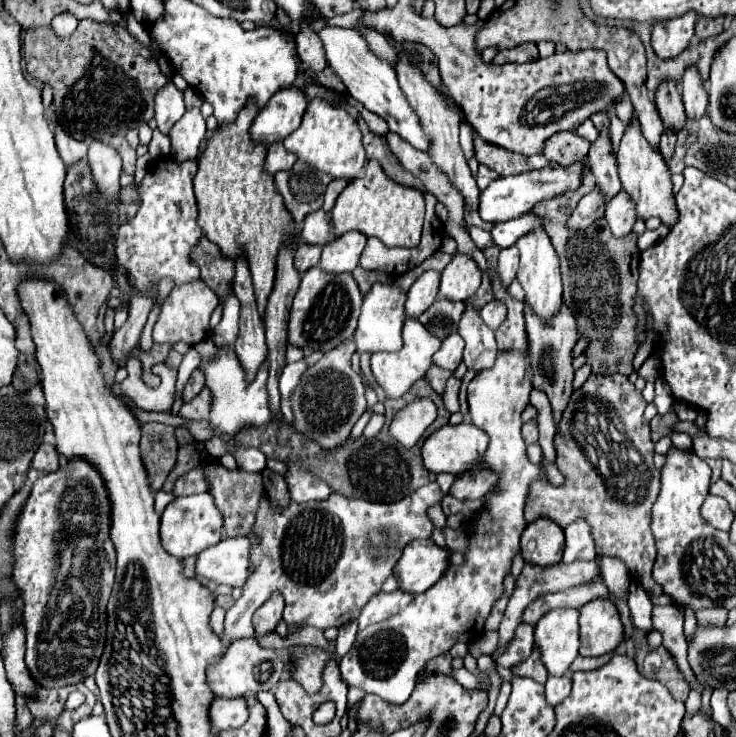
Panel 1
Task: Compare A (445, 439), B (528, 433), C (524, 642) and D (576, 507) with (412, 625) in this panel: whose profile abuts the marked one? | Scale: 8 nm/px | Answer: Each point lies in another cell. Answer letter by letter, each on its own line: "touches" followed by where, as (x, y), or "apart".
A: touches (483, 431)
B: touches (521, 435)
C: apart
D: touches (526, 497)

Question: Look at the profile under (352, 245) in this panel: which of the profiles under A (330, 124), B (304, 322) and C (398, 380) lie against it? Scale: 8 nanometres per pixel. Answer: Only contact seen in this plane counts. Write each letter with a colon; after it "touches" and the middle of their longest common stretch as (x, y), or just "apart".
A: apart
B: touches (333, 272)
C: apart

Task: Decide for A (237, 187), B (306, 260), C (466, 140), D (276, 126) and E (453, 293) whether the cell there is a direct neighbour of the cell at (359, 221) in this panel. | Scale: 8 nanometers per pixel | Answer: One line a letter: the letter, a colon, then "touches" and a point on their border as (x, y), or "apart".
A: apart
B: apart
C: apart
D: apart
E: apart

